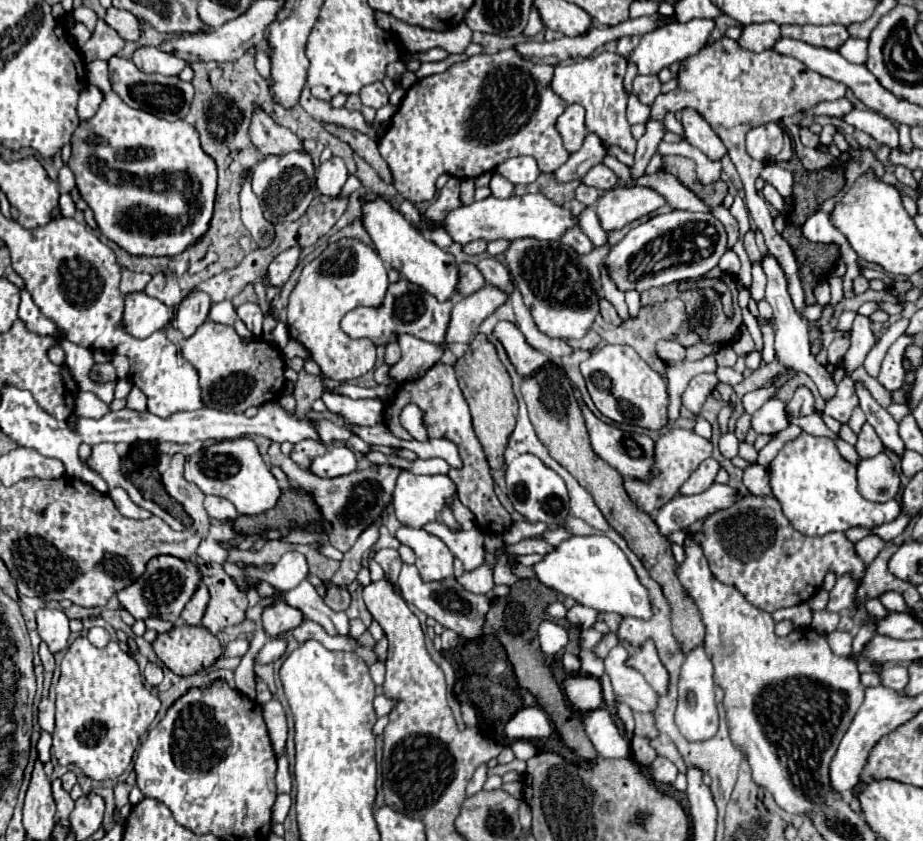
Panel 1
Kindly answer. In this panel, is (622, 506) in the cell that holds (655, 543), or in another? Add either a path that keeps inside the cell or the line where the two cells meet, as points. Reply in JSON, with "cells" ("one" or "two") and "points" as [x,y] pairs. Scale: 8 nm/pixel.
{"cells":"one","points":[[639,529]]}

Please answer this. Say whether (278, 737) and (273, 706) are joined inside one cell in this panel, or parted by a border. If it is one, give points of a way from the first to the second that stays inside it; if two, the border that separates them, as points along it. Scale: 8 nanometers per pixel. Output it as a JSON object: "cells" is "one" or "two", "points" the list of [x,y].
{"cells":"one","points":[[276,722]]}

